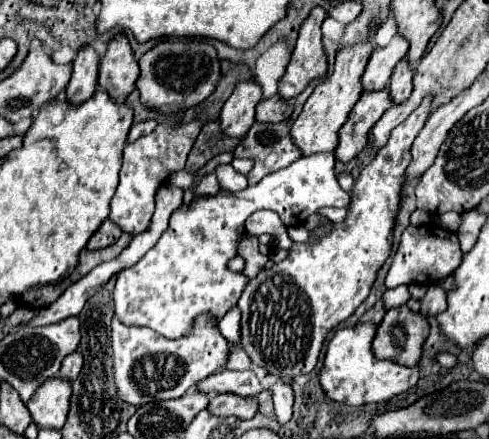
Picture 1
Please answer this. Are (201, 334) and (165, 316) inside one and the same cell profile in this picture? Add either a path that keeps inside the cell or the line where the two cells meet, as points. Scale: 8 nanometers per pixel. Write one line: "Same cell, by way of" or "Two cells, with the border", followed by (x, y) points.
Two cells, with the border (127, 325), (147, 327), (168, 339), (179, 339), (191, 333), (195, 318), (201, 316), (202, 313), (211, 314), (217, 322)

